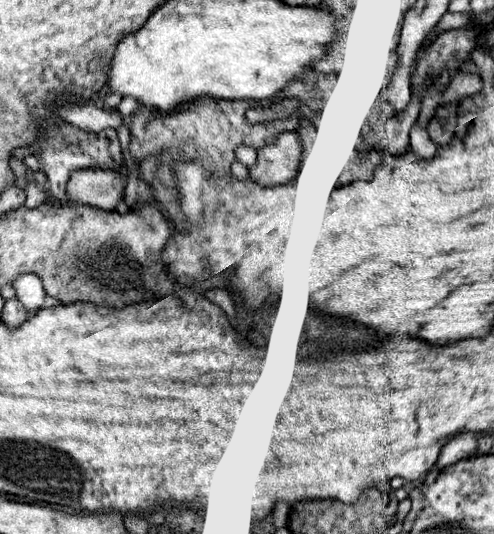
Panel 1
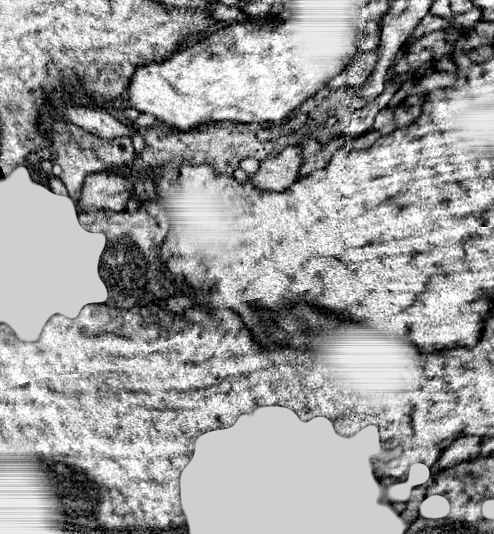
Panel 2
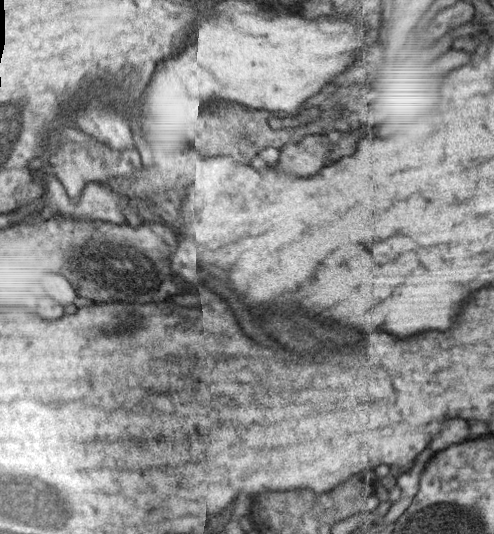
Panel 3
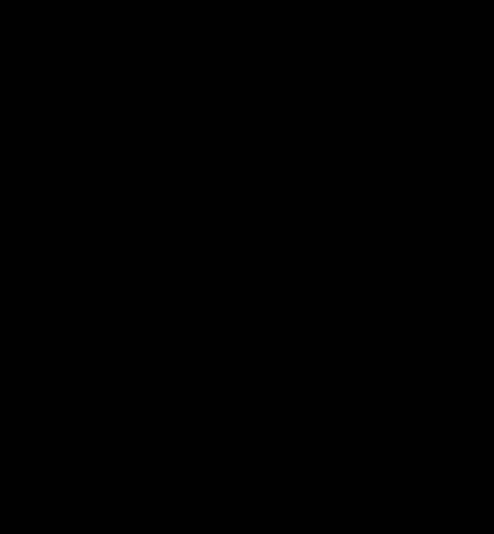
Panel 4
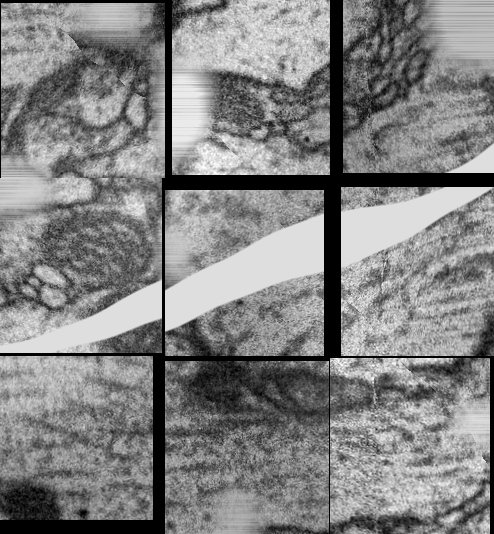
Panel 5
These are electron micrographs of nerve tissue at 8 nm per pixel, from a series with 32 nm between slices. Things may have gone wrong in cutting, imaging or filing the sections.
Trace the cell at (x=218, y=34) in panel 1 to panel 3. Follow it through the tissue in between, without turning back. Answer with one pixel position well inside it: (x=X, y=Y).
(x=262, y=57)

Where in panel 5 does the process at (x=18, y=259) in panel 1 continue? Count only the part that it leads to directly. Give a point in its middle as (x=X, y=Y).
(x=108, y=242)

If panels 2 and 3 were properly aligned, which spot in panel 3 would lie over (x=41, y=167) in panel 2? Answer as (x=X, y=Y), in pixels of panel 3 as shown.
(x=45, y=171)

